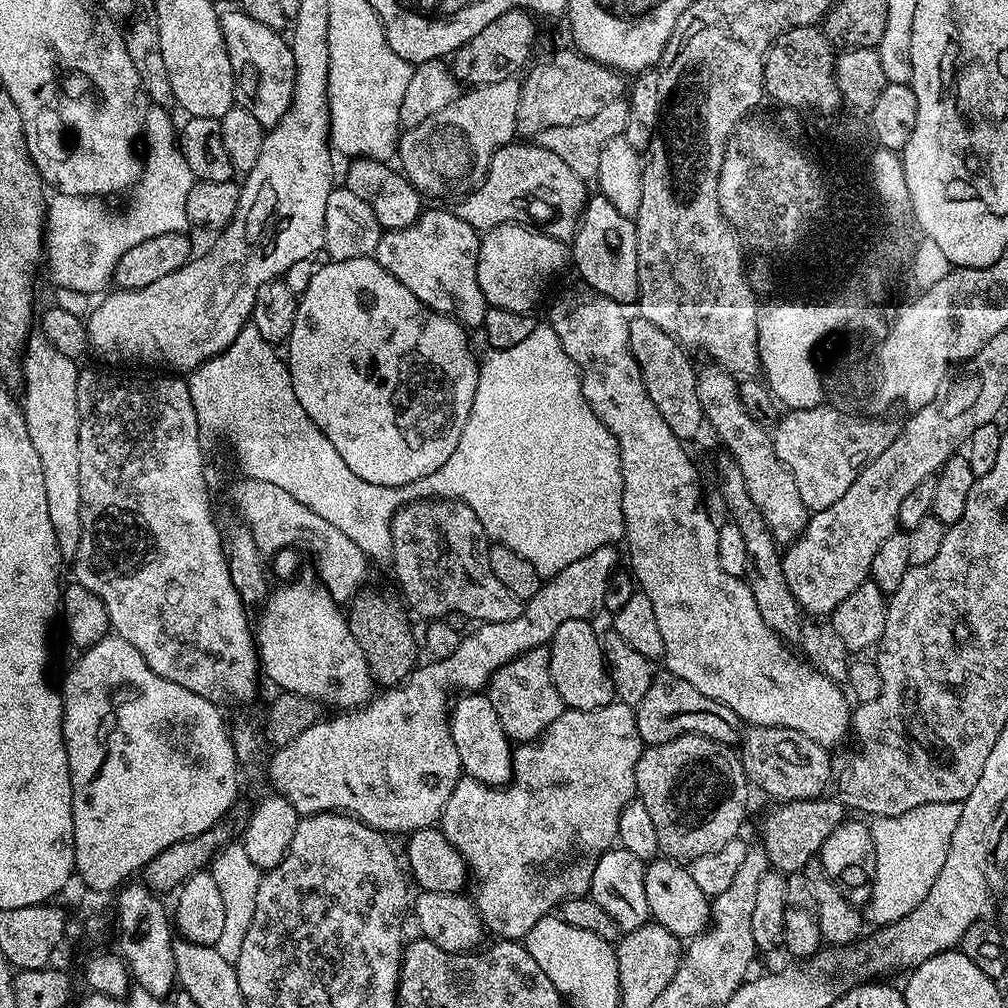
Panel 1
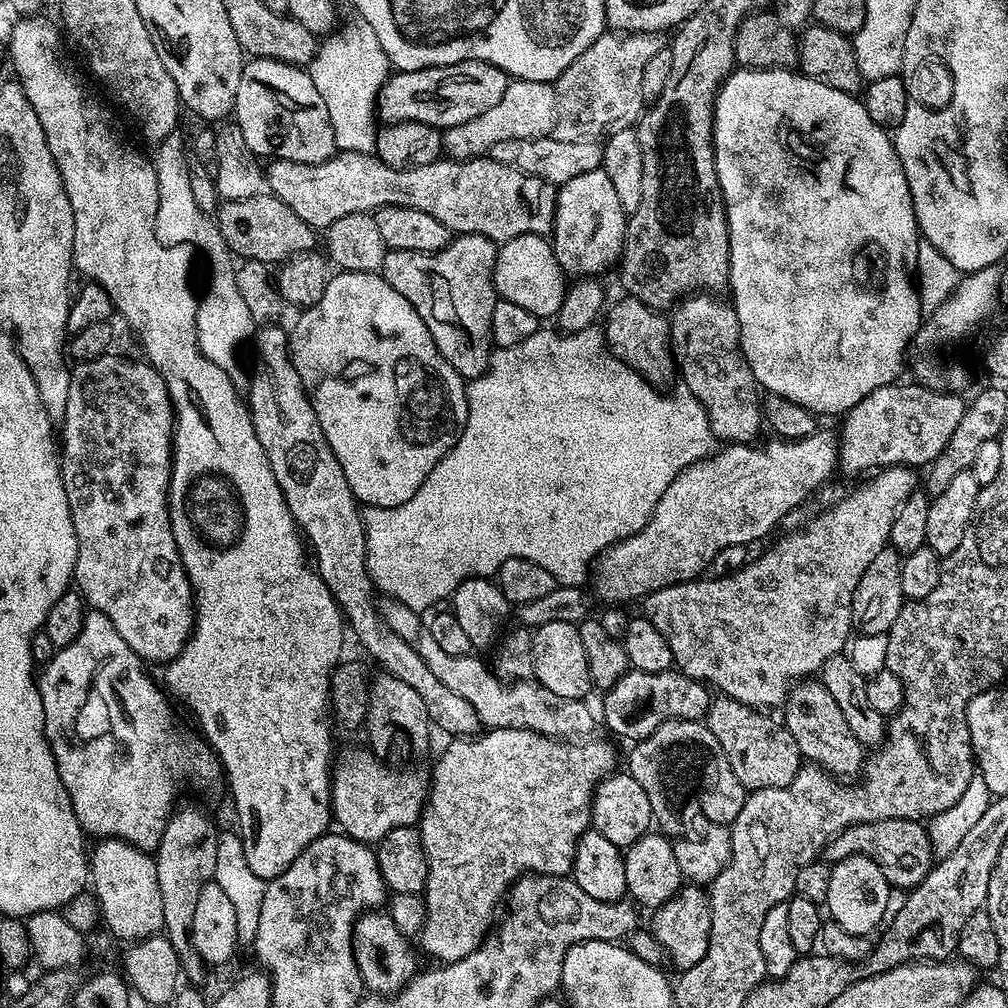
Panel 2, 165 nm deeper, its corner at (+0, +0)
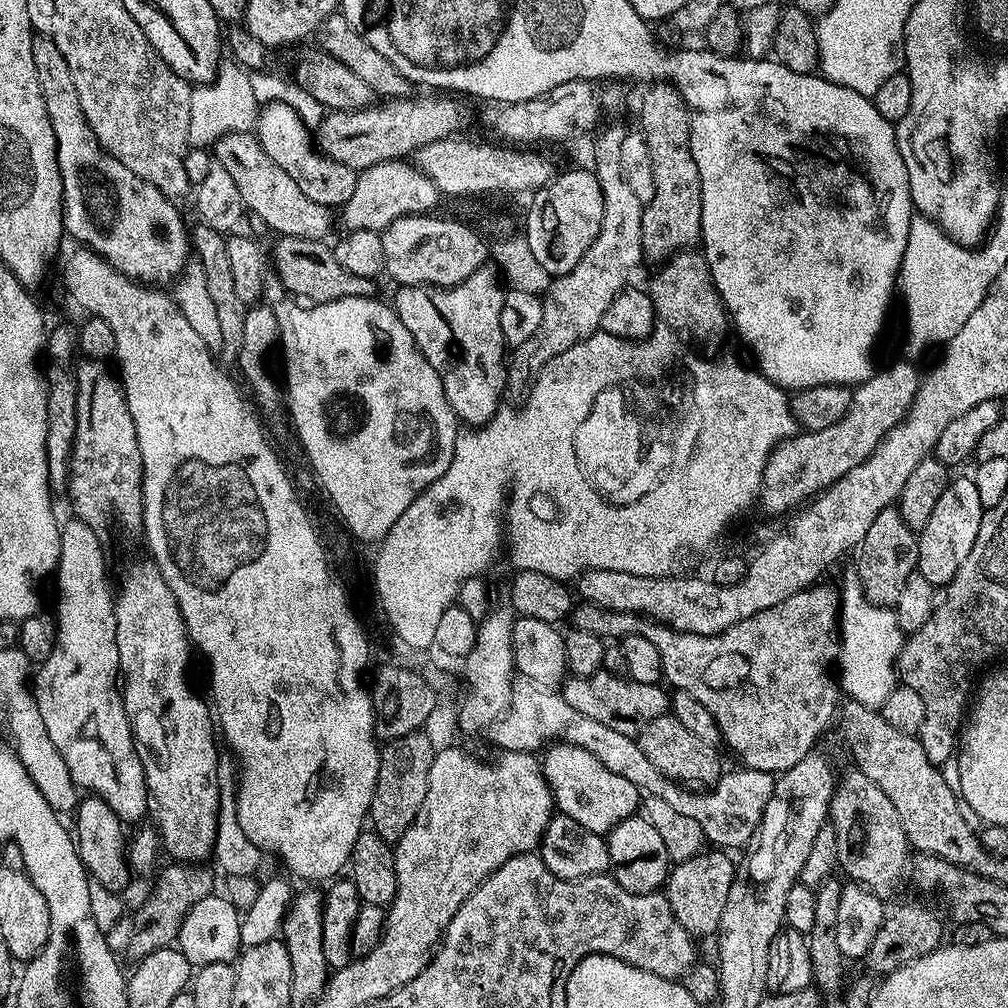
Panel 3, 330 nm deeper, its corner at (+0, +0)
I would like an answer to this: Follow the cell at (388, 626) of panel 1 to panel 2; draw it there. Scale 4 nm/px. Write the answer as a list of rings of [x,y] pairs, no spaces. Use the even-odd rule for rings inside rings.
[[[387,674],[379,675],[373,675],[368,686],[367,747],[380,758],[384,758],[391,748],[404,748],[407,744],[416,752],[426,751],[430,721],[422,698],[410,686],[406,686],[406,682]]]

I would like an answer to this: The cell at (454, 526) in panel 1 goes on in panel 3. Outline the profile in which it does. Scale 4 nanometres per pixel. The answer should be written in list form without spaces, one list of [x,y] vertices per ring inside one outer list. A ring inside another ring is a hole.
[[[820,582],[813,587],[807,588],[804,592],[799,592],[790,598],[786,598],[782,602],[778,602],[778,606],[774,606],[770,610],[762,610],[758,614],[754,614],[754,618],[746,618],[742,622],[730,626],[730,630],[719,632],[713,636],[699,636],[693,632],[675,632],[674,629],[667,628],[664,624],[658,624],[647,618],[635,616],[632,612],[607,612],[604,608],[599,608],[593,604],[586,604],[583,602],[577,603],[575,607],[573,607],[570,613],[570,624],[571,627],[577,628],[578,630],[590,630],[590,634],[594,634],[601,638],[623,638],[634,635],[650,638],[650,643],[658,649],[658,658],[662,658],[664,680],[667,681],[667,683],[672,683],[673,685],[671,687],[673,689],[690,694],[698,702],[702,702],[702,706],[706,706],[706,710],[710,710],[710,714],[716,719],[721,741],[723,741],[725,745],[728,743],[729,750],[741,760],[739,763],[746,768],[779,774],[786,770],[790,770],[798,762],[802,762],[802,758],[806,758],[806,754],[817,747],[816,739],[823,734],[824,727],[826,727],[831,720],[833,723],[834,717],[837,715],[838,700],[836,704],[836,692],[838,696],[838,688],[834,683],[834,665],[837,663],[840,655],[840,641],[838,639],[839,615],[839,591],[837,591],[835,587],[833,589],[827,588],[824,582]]]

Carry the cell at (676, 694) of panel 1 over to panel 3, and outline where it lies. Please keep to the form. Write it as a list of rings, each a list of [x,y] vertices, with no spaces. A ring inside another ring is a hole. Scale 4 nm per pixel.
[[[603,670],[595,672],[593,676],[569,675],[562,685],[566,702],[570,702],[574,710],[586,714],[586,718],[595,718],[610,726],[610,730],[618,730],[618,734],[633,738],[639,737],[640,731],[650,722],[654,722],[654,718],[669,715],[670,696],[662,689],[660,684],[629,680]]]

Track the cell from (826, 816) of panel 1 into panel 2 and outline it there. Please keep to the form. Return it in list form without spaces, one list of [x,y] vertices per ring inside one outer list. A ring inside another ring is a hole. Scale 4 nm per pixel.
[[[875,820],[865,824],[855,824],[844,828],[826,845],[826,856],[835,862],[850,855],[864,855],[870,858],[882,870],[893,889],[911,890],[926,878],[934,863],[932,843],[925,825],[919,820]],[[829,856],[829,857],[828,857]]]

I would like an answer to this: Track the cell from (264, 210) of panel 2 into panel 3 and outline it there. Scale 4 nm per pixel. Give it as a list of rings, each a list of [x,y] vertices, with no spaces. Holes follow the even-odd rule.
[[[280,236],[276,241],[272,252],[270,248],[271,259],[272,256],[276,259],[274,276],[281,280],[282,286],[292,296],[305,295],[314,298],[316,304],[325,304],[347,296],[377,295],[377,281],[373,278],[358,278],[358,274],[342,270],[342,266],[338,266],[338,258],[334,258],[331,247],[324,240]]]

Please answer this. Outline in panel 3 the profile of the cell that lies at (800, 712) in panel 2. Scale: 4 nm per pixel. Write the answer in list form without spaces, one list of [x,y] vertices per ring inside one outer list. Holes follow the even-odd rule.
[[[851,770],[839,777],[836,789],[832,795],[832,805],[828,807],[830,823],[838,834],[838,868],[841,873],[848,875],[849,881],[864,885],[874,895],[881,898],[892,896],[900,888],[900,879],[905,879],[906,869],[910,864],[910,845],[906,838],[906,830],[902,826],[902,818],[898,818],[898,810],[894,810],[890,798],[866,778],[859,770]]]

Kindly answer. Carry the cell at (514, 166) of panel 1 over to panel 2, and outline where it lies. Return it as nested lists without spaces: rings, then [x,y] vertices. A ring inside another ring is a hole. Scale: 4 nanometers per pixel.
[[[337,151],[326,162],[322,163],[302,163],[290,162],[289,160],[275,160],[271,161],[266,168],[266,184],[269,191],[276,195],[277,198],[283,202],[288,208],[294,210],[304,222],[310,225],[314,230],[326,230],[334,222],[340,218],[346,218],[346,214],[354,214],[355,212],[367,212],[369,214],[375,213],[377,208],[385,208],[386,206],[402,206],[403,208],[413,208],[414,210],[422,210],[426,214],[430,214],[434,218],[438,218],[438,222],[442,222],[442,226],[448,228],[449,233],[452,234],[478,234],[485,236],[494,241],[503,242],[505,240],[513,240],[515,236],[521,236],[527,232],[534,232],[537,234],[544,234],[550,228],[549,213],[554,208],[554,188],[551,184],[545,184],[543,180],[539,180],[536,176],[528,176],[525,172],[520,172],[517,168],[511,168],[505,164],[500,164],[491,158],[477,158],[474,160],[457,161],[451,158],[441,158],[430,162],[426,166],[414,166],[413,168],[391,168],[386,166],[386,162],[382,162],[378,157],[370,152],[342,152]]]

